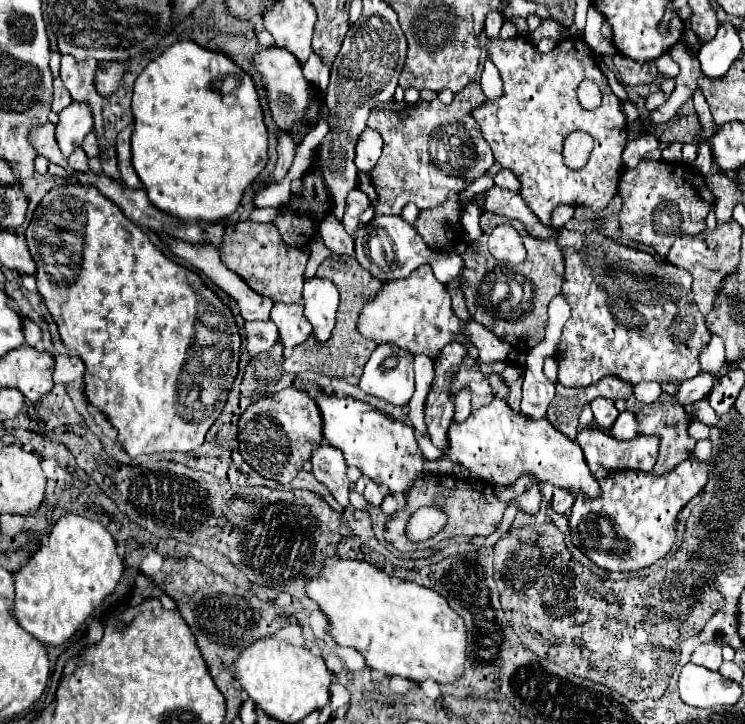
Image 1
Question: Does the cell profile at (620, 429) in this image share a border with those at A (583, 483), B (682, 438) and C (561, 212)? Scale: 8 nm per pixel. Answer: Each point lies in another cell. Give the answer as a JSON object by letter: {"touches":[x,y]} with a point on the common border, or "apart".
{"A":"apart","B":{"touches":[638,423]},"C":"apart"}

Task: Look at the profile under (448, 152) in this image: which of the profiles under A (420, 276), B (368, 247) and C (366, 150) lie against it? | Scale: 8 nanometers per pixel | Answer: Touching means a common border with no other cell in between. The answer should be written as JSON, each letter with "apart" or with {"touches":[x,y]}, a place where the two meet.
{"A":"apart","B":{"touches":[387,215]},"C":{"touches":[382,146]}}

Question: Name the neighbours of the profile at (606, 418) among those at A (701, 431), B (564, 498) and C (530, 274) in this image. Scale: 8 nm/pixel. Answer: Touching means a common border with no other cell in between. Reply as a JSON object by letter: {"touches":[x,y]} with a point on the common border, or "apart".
{"A":"apart","B":"apart","C":"apart"}

